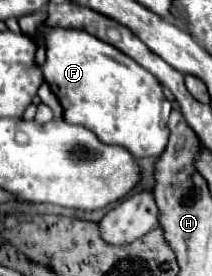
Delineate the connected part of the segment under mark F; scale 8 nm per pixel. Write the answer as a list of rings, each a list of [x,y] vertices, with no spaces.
[[[48,29],[46,33],[46,63],[42,65],[44,81],[58,97],[64,109],[64,121],[70,125],[84,125],[94,131],[100,141],[108,145],[126,147],[136,159],[158,157],[168,145],[168,115],[172,103],[164,97],[160,81],[152,77],[134,59],[120,53],[116,47],[80,29]]]

